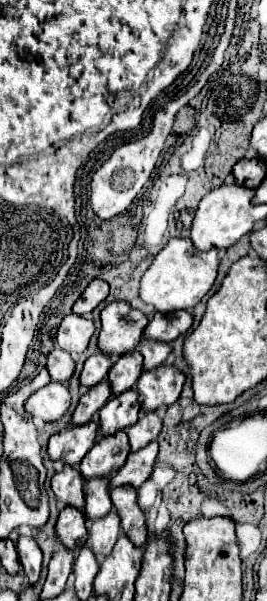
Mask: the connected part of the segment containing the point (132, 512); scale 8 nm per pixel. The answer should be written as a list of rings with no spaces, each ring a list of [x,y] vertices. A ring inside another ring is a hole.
[[[124,484],[122,488],[114,488],[112,490],[112,502],[118,510],[118,516],[122,520],[122,532],[136,544],[142,546],[148,538],[148,530],[146,530],[146,520],[144,520],[144,512],[138,506],[138,492],[136,488],[130,488],[128,484]]]

